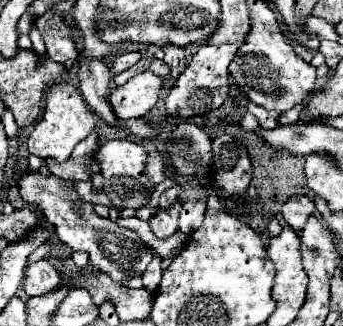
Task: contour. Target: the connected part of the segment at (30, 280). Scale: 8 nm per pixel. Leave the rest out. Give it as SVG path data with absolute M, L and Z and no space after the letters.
M39 259L35 263L29 263L25 269L25 293L29 297L43 295L59 287L59 273L49 263L49 259Z

